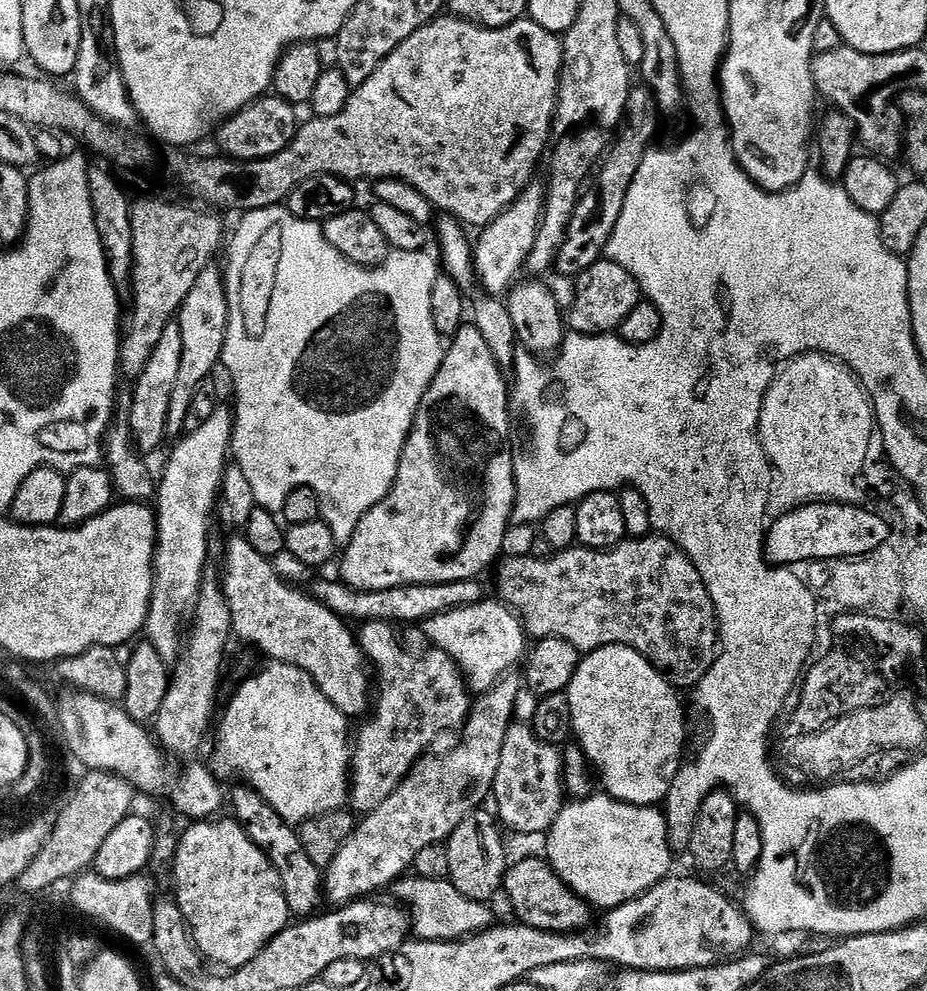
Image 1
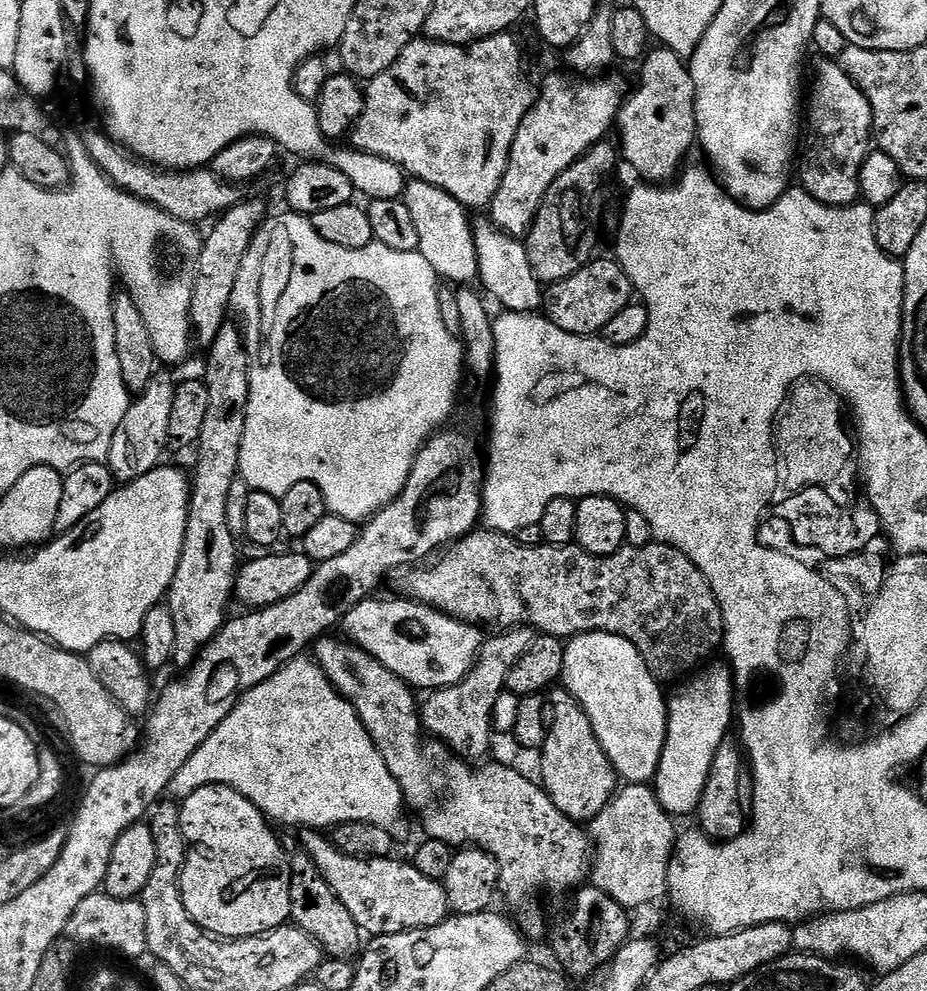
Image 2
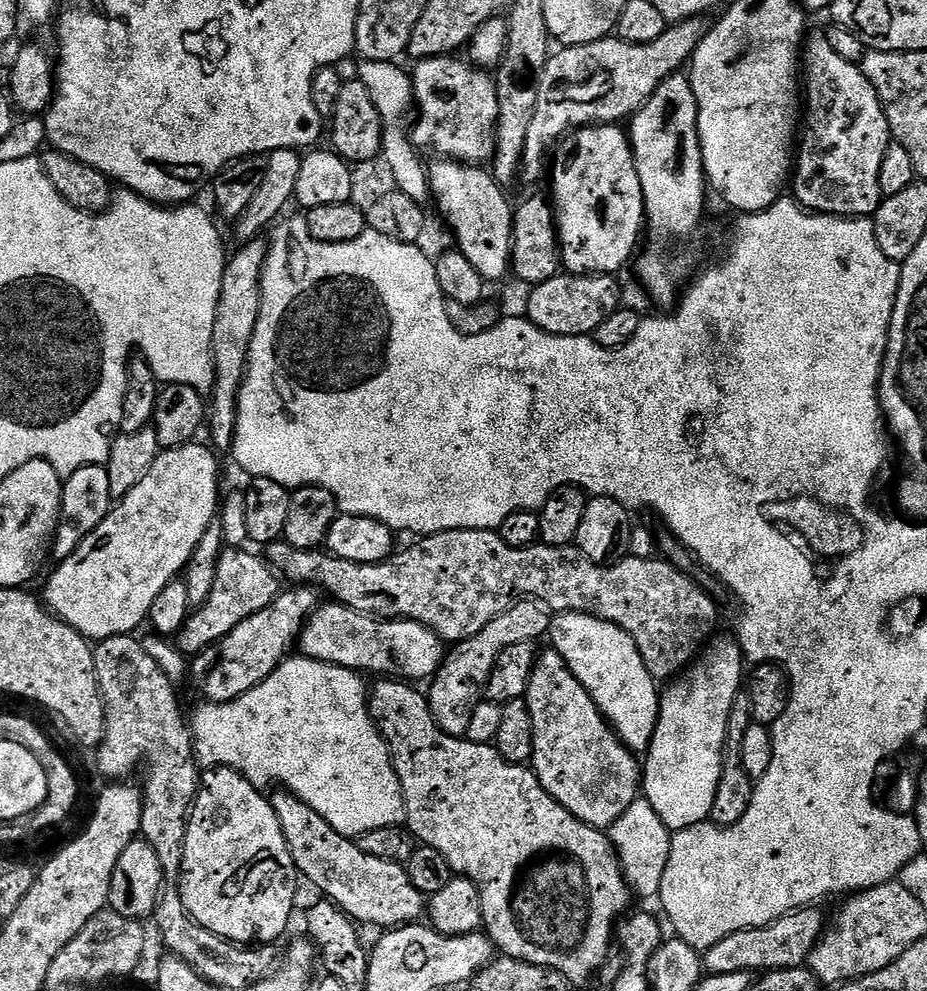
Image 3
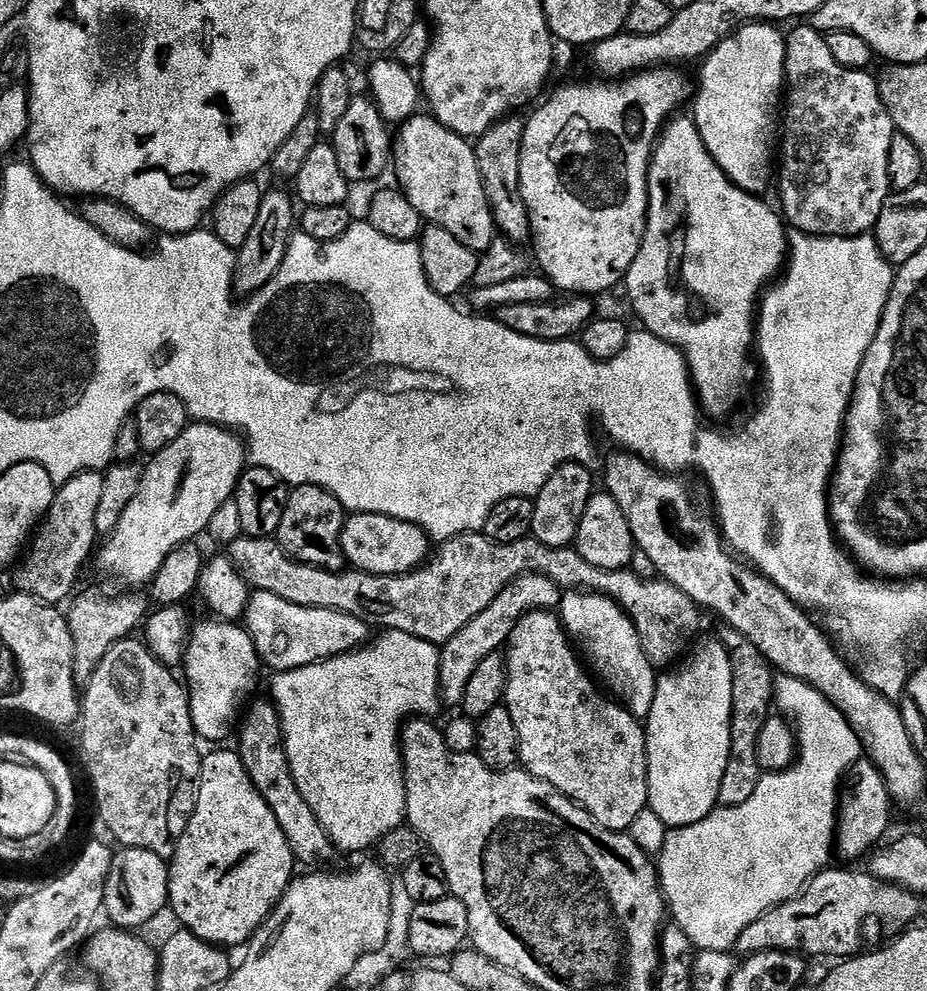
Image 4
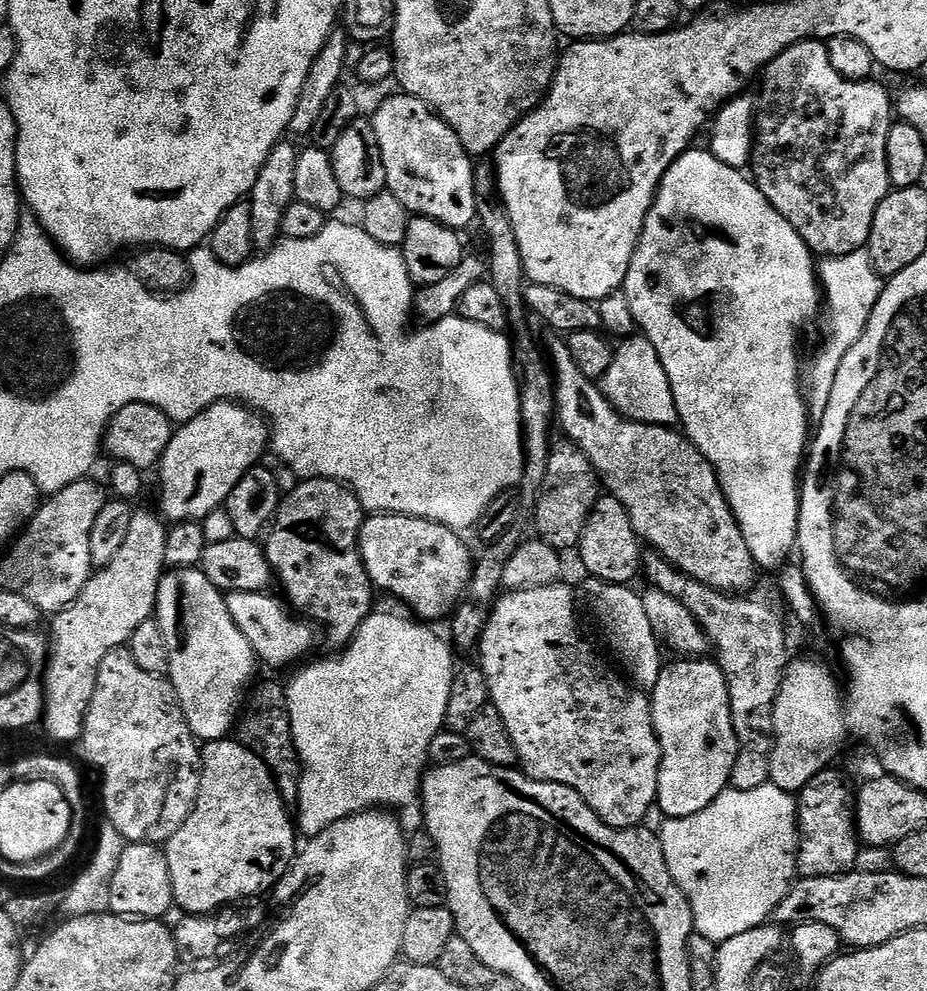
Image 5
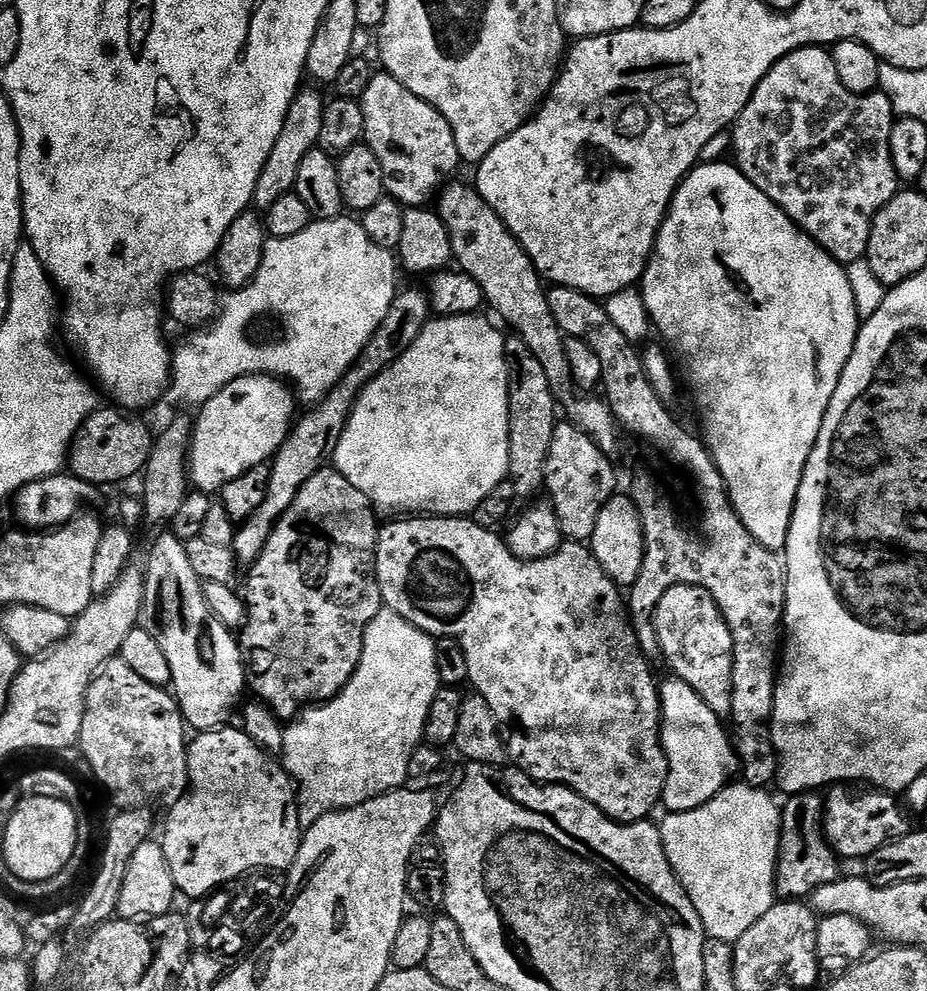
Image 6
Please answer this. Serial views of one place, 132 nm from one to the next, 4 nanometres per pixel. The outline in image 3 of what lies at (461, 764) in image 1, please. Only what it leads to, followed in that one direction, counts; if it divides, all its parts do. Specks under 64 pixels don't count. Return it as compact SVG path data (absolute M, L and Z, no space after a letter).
M521 598L498 618L494 618L490 626L478 630L478 634L458 644L451 645L440 669L431 677L427 685L429 688L426 688L428 705L436 725L451 736L467 737L474 706L478 706L485 699L494 662L498 662L498 654L502 654L506 646L518 646L518 642L536 642L539 641L539 636L547 637L552 617L553 613L543 600Z

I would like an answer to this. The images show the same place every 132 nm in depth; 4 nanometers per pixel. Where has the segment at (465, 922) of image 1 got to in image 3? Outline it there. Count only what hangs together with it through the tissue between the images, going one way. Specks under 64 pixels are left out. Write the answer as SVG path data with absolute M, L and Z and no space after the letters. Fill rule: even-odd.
M276 790L270 799L274 814L278 814L278 826L282 826L282 838L286 838L286 846L290 846L290 858L298 861L299 875L303 879L305 876L320 894L340 907L353 921L361 925L377 924L380 930L391 930L419 921L425 915L426 897L416 889L414 882L410 882L405 865L382 862L382 858L366 854L355 839L338 834L318 810L310 810L310 806L293 792ZM300 816L306 817L301 824ZM316 824L320 827L317 832Z

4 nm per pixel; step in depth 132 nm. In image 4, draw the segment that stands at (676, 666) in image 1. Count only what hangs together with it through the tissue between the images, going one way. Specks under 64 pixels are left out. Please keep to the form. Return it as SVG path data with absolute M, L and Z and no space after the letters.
M465 532L463 536L455 536L449 540L443 541L439 545L440 548L435 549L434 554L429 555L428 559L412 572L407 572L401 576L383 576L382 574L370 574L369 572L357 572L355 570L341 570L339 572L331 572L328 568L319 568L313 564L300 564L294 557L288 556L286 550L279 542L272 538L254 538L253 536L245 536L241 534L234 543L227 545L226 554L234 562L234 566L238 570L238 574L242 574L242 578L248 583L249 589L257 592L269 592L270 594L278 594L278 598L286 598L286 602L294 602L294 606L306 606L307 608L321 608L322 610L338 610L342 614L350 614L359 620L365 620L370 626L377 624L377 629L380 630L402 630L402 634L414 634L414 638L422 638L426 642L437 646L443 646L447 640L454 638L454 634L458 634L458 630L462 630L462 626L466 626L466 622L470 622L474 618L478 618L478 614L482 614L482 610L486 610L486 606L490 606L490 602L494 602L494 598L498 598L498 594L502 594L502 590L508 584L513 584L518 577L525 574L535 574L537 576L545 576L550 578L562 590L583 590L586 592L595 592L602 596L610 597L615 604L634 622L634 626L638 630L638 638L642 642L642 650L646 654L646 658L652 663L653 668L657 670L667 670L677 663L691 649L694 641L697 639L698 633L696 631L700 628L701 609L697 607L696 603L687 596L682 594L682 590L678 590L678 586L669 584L663 578L644 579L638 573L619 568L618 570L598 570L598 566L590 566L590 562L586 562L586 558L582 558L582 554L576 552L575 547L569 546L567 548L551 548L542 542L531 538L523 540L515 540L509 544L498 544L494 540L488 539L487 536L480 532Z

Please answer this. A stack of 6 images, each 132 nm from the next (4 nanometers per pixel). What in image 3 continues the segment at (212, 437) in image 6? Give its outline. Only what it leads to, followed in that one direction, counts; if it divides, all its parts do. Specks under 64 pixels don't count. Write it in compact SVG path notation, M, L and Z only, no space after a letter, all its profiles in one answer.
M193 442L184 444L181 448L163 449L160 457L154 462L154 466L150 466L146 478L142 478L142 482L138 482L138 486L134 486L134 490L130 490L130 494L119 497L118 503L109 512L106 519L76 547L74 554L70 554L55 565L57 568L53 570L52 577L49 578L48 585L44 588L43 603L64 623L71 626L76 632L81 632L89 641L99 642L108 640L112 636L127 636L135 633L137 631L135 628L140 623L143 622L144 624L148 620L148 611L150 606L154 606L154 598L158 598L158 594L162 594L162 590L166 590L168 583L177 579L183 573L184 568L194 554L194 546L198 546L198 542L202 542L202 534L206 534L206 530L217 519L218 509L222 503L220 464L216 461L218 459L217 453L207 443L204 443L205 445L200 443Z

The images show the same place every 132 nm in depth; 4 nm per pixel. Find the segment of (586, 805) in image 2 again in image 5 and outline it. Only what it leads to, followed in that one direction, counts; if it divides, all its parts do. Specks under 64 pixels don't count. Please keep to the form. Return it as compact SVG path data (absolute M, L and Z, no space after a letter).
M564 582L512 590L507 595L505 600L497 599L489 611L478 663L486 674L490 703L510 730L519 763L524 763L523 771L533 780L572 788L611 828L643 825L646 814L656 804L660 777L660 740L652 721L651 699L619 671L611 672L580 637L576 596Z

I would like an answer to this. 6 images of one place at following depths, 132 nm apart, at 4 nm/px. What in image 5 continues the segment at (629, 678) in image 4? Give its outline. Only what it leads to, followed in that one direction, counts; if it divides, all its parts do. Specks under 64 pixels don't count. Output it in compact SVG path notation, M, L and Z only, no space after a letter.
M591 578L585 581L584 592L588 595L588 608L596 615L596 620L600 623L613 654L624 663L623 671L627 673L635 687L641 690L652 689L660 677L662 644L649 619L646 618L641 593L635 592L635 587L627 584L608 584L605 580Z

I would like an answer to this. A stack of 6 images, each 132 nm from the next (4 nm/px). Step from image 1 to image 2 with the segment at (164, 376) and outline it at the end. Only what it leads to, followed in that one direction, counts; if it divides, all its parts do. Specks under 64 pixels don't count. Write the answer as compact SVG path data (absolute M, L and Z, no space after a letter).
M157 378L129 403L126 418L122 418L118 430L114 430L114 442L110 442L110 454L106 461L117 481L137 480L150 474L150 470L161 467L163 460L160 459L170 448L170 410L174 410L175 394L176 384L173 381Z

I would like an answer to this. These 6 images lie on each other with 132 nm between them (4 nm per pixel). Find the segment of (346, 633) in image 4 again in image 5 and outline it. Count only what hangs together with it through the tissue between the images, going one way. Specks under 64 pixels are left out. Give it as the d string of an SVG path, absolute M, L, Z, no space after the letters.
M230 592L225 595L224 601L230 610L230 618L234 618L238 630L246 634L246 642L250 642L256 652L257 661L264 663L265 660L272 668L284 668L302 659L316 640L312 633L313 625L297 618L268 592Z

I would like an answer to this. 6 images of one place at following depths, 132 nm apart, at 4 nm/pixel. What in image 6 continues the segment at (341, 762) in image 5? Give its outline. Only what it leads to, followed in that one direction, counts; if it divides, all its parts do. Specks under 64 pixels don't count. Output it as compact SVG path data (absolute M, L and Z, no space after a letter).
M380 611L366 630L362 658L348 685L325 704L305 708L285 727L282 767L291 776L298 793L301 829L306 830L326 814L353 808L409 783L410 754L424 740L426 714L430 714L430 702L434 702L434 694L441 687L436 640L398 613Z

